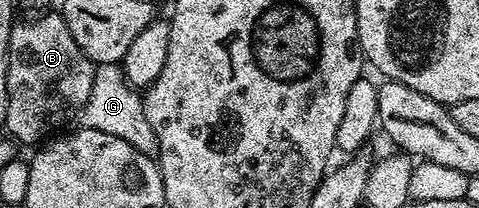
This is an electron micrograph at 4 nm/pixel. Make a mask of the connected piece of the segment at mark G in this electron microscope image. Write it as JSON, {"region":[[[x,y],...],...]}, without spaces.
{"region":[[[99,64],[95,67],[95,79],[88,102],[81,111],[82,125],[88,130],[109,132],[109,136],[117,136],[125,140],[125,144],[133,144],[137,152],[155,158],[159,152],[157,136],[153,132],[153,124],[145,120],[145,108],[140,91],[127,83],[123,76],[122,65]]]}

